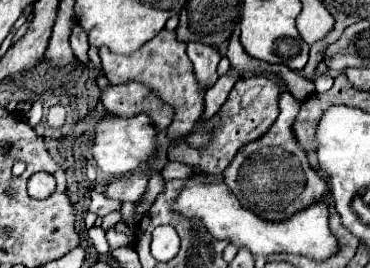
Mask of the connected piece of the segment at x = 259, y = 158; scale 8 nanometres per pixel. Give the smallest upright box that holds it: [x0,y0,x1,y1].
[224,91,328,220]

